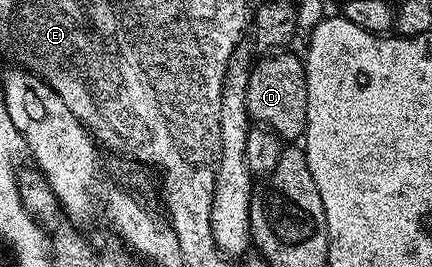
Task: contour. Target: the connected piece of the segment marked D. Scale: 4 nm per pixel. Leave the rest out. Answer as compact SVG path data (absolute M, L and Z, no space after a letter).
M276 50L254 61L247 78L245 106L256 125L270 128L280 141L295 142L307 131L307 91L303 61L291 50Z

